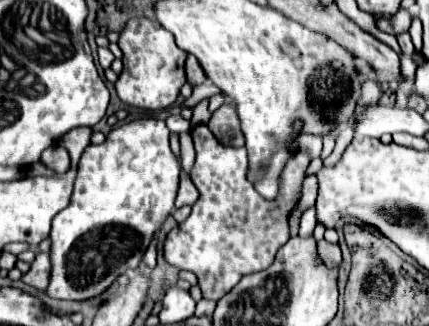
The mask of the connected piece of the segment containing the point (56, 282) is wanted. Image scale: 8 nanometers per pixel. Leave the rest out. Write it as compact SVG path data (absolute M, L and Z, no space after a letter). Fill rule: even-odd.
M140 118L140 120L134 120L134 122L128 122L120 128L114 128L108 138L100 144L100 146L94 146L90 144L82 158L80 158L80 164L78 164L78 176L76 176L76 182L74 182L74 194L72 194L72 200L70 200L70 206L64 208L62 212L56 214L54 222L52 222L52 228L66 228L64 232L54 232L50 238L52 238L52 248L50 248L50 256L52 256L52 274L50 274L50 286L46 288L48 296L52 298L60 298L60 300L86 300L86 298L92 298L92 296L98 296L102 294L120 274L126 274L128 270L134 270L140 262L142 262L142 256L150 244L150 240L154 238L154 234L160 230L160 226L164 224L164 220L170 216L172 212L172 206L174 206L174 200L176 200L176 194L178 194L178 182L180 182L180 162L178 158L174 156L174 152L170 150L170 142L168 142L168 128L166 128L166 122L164 120L158 120L158 118Z

